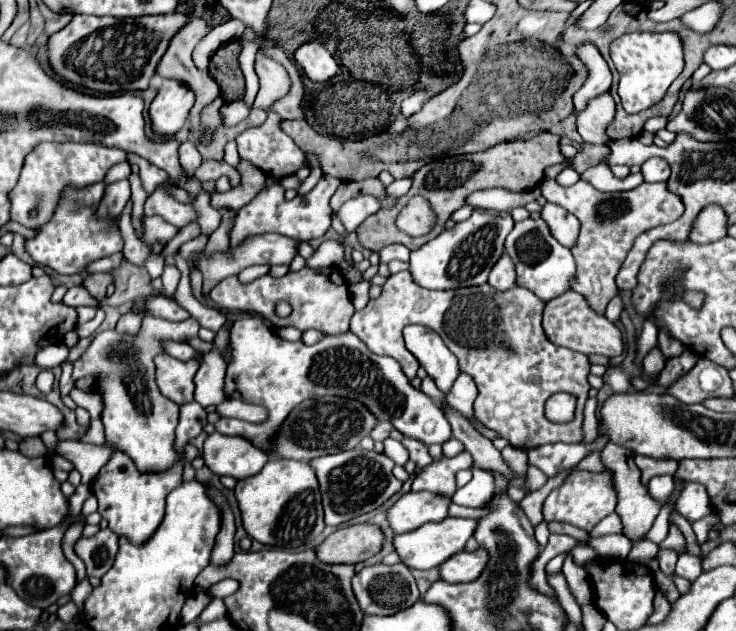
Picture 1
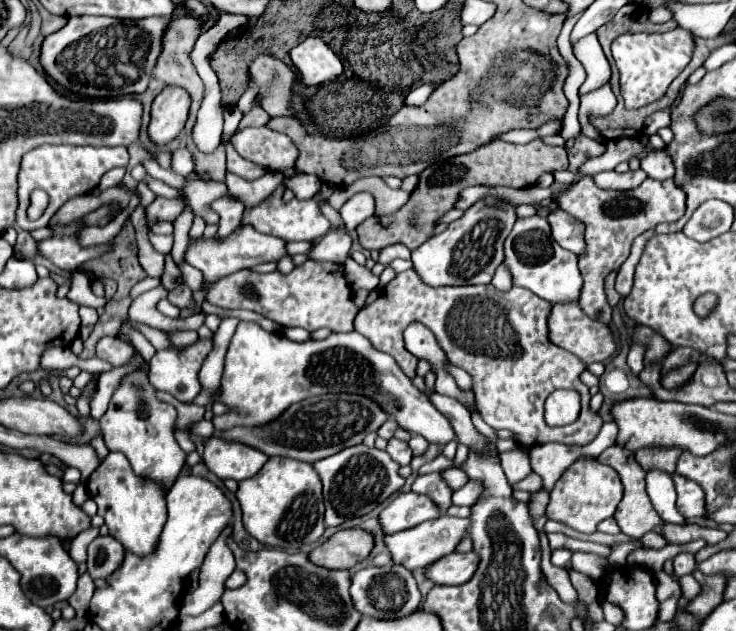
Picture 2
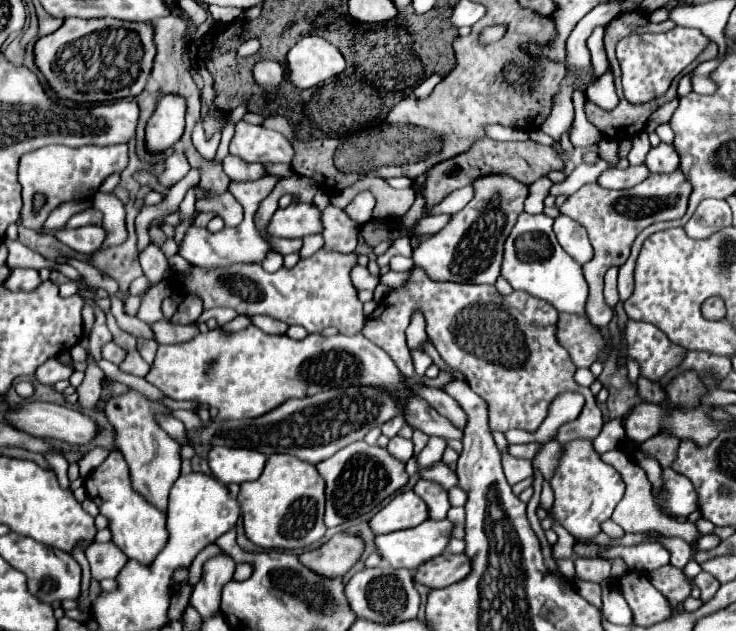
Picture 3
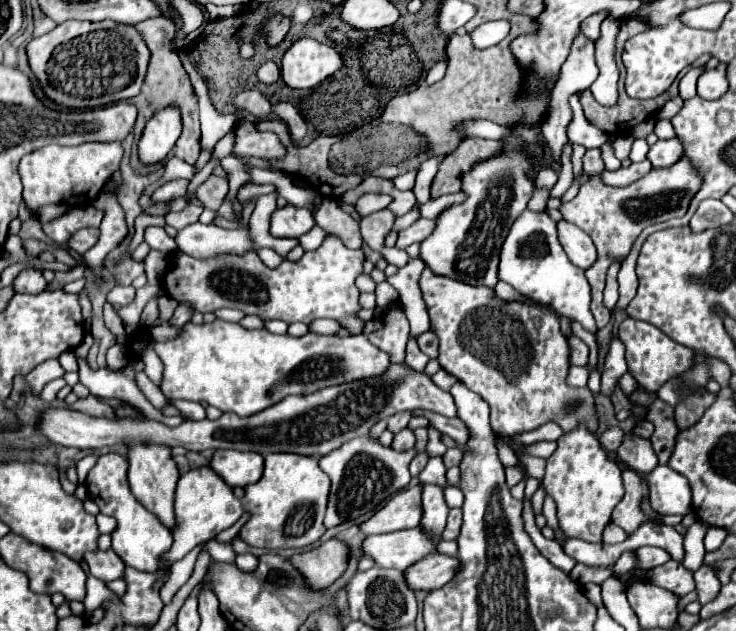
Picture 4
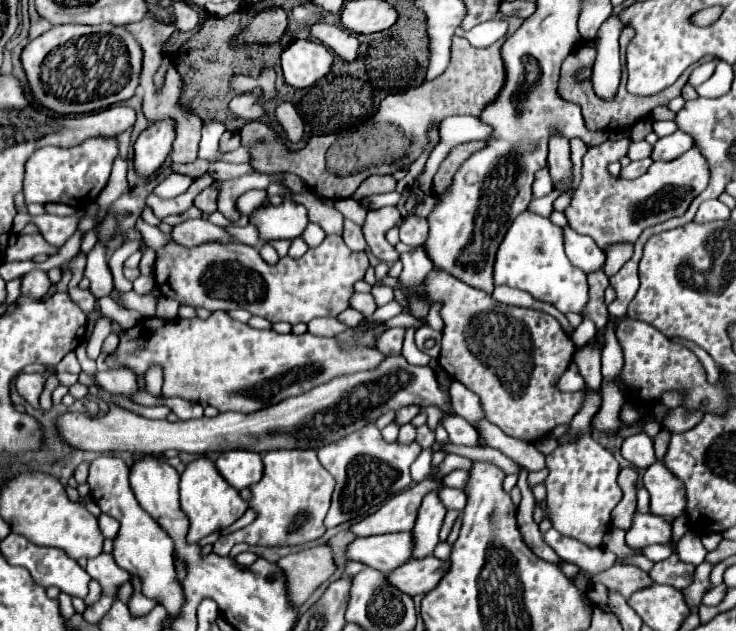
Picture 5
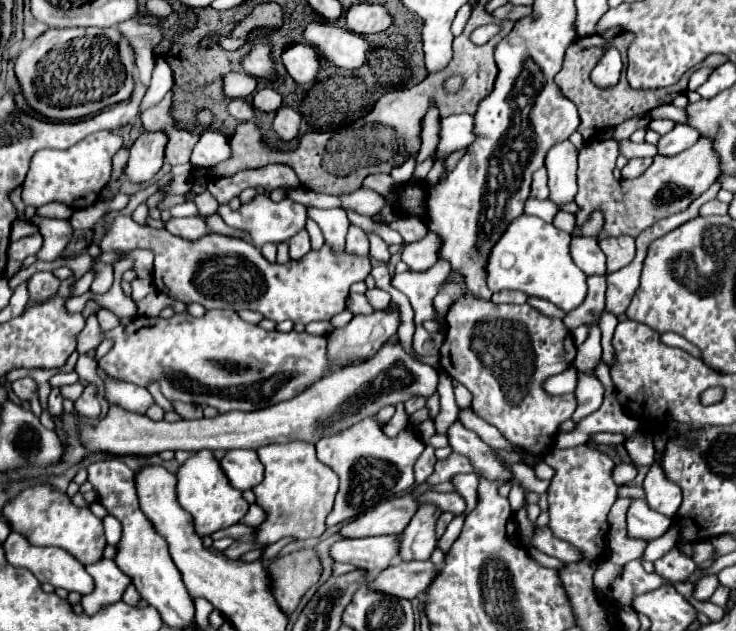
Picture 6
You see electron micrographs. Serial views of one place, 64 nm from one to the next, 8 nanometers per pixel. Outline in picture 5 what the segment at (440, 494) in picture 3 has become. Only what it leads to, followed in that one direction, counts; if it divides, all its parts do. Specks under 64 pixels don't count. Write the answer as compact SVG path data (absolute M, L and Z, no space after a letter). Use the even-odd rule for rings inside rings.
M436 492L426 494L418 510L416 524L412 528L412 540L416 542L416 552L412 552L412 558L422 558L432 554L432 550L440 542L438 532L440 532L444 514L446 514L446 508L438 500L438 494Z

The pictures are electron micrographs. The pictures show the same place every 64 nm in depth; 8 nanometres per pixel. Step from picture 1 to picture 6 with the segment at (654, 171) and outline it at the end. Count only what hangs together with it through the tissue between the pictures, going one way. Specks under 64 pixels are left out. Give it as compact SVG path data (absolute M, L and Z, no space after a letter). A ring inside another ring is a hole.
M676 124L672 132L668 132L660 138L658 154L674 156L674 154L690 148L692 144L696 144L698 138L700 138L700 132L696 132L696 128L692 128L688 124Z

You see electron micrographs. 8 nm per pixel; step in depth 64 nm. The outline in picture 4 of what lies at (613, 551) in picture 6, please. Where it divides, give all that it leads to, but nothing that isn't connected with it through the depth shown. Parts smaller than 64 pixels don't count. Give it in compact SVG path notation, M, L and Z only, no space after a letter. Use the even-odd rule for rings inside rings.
M616 524L606 526L606 530L604 530L604 542L606 544L620 544L624 540L626 540L626 532L620 526L616 526Z

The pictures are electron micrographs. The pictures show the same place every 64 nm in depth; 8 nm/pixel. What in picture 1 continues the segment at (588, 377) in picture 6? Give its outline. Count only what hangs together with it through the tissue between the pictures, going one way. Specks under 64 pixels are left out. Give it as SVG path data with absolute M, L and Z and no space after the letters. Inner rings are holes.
M572 470L562 488L556 488L550 492L550 496L544 502L544 520L552 522L568 522L576 528L582 528L586 532L592 532L592 528L606 518L608 514L612 514L616 508L616 488L612 488L612 474L610 472L580 472L580 470Z

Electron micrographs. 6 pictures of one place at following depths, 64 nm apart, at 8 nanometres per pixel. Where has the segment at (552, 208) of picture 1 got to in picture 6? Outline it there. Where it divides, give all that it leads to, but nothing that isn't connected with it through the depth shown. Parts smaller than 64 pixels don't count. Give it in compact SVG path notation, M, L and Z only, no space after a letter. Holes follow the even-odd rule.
M572 238L570 254L574 258L574 264L586 274L586 276L604 276L606 274L606 260L602 252L598 252L598 242L594 238Z

